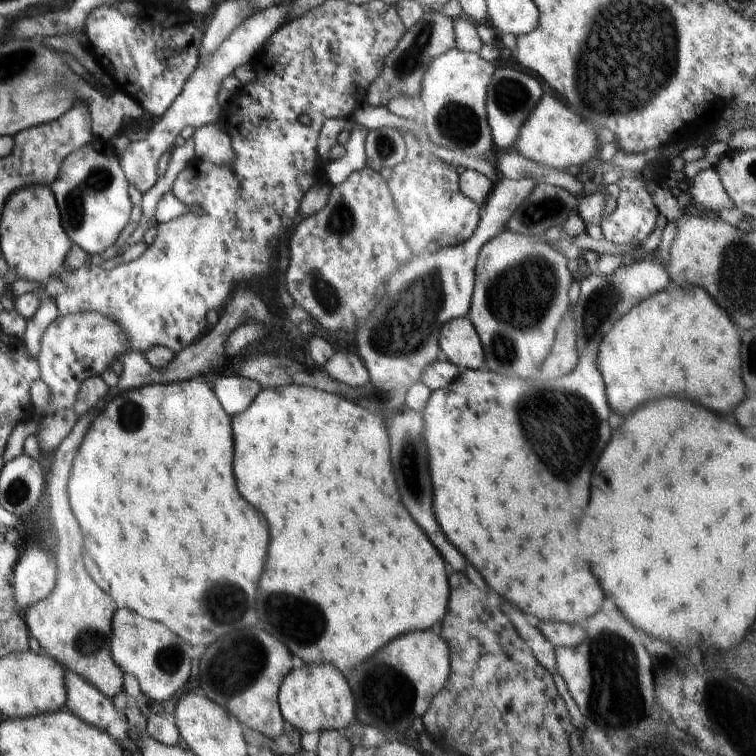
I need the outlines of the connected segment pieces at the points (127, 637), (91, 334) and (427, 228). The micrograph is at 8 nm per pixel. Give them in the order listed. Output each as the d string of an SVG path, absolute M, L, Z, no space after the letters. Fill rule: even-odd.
M118 608L112 617L111 656L114 664L123 674L132 674L138 680L141 692L147 696L157 709L177 690L182 690L190 676L190 658L186 650L190 646L174 636L166 626L160 622L150 622L128 608Z
M98 312L60 313L46 327L40 340L38 366L40 380L50 389L50 401L39 419L39 429L35 436L38 440L41 456L51 459L60 443L78 422L74 412L76 394L82 383L90 377L101 375L104 370L116 362L116 358L130 351L128 340L114 320Z
M404 134L402 138L406 144L406 156L400 164L392 167L392 176L387 182L394 200L394 206L398 210L400 220L402 220L404 242L408 244L408 248L412 250L414 255L425 252L430 242L436 242L438 247L456 246L456 244L466 242L477 229L482 208L460 192L459 174L456 172L455 166L435 159L433 152L428 149L427 145L422 144L414 135Z

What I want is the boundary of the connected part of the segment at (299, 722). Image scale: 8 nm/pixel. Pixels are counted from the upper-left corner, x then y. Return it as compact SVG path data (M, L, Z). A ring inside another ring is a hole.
M294 655L292 668L279 688L278 702L282 718L303 733L321 730L339 731L356 717L356 704L346 676L330 663L306 664Z

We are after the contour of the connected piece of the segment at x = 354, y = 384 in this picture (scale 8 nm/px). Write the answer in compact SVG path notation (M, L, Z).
M352 352L334 353L323 368L331 378L352 388L360 388L370 383L365 364Z

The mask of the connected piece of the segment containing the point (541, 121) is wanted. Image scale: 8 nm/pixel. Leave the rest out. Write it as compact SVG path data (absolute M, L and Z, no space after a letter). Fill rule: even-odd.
M544 94L544 98L536 104L534 111L526 118L520 136L514 148L524 158L529 158L554 170L578 171L584 169L586 162L598 155L598 132L591 123L586 122L566 104L566 100L558 100L552 94Z

